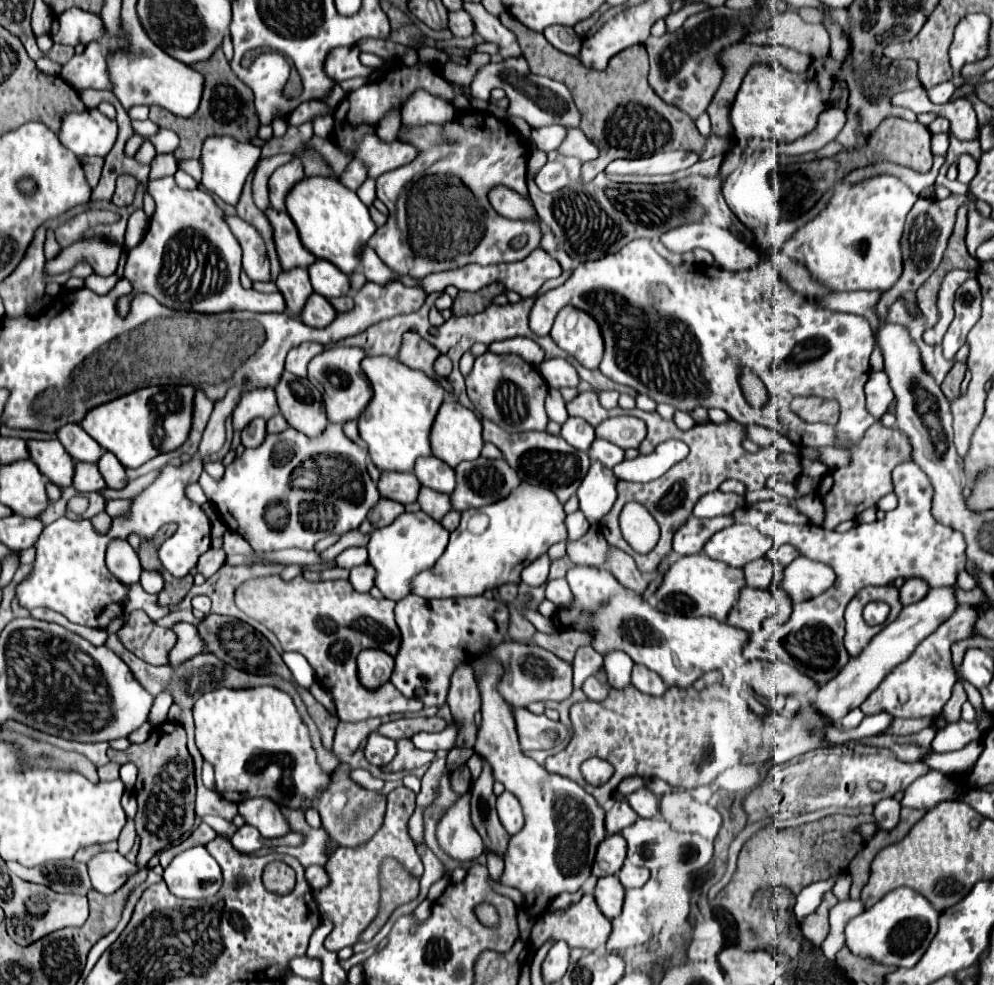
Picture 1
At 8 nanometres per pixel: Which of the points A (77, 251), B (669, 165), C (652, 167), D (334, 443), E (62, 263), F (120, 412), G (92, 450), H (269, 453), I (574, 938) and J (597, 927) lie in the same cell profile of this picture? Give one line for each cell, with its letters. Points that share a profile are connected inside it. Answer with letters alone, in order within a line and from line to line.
A E
B C
D H
F
G
I J

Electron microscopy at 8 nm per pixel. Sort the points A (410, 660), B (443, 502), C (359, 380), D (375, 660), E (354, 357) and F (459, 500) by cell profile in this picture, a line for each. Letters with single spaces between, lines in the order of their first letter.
A
B
C E
D
F

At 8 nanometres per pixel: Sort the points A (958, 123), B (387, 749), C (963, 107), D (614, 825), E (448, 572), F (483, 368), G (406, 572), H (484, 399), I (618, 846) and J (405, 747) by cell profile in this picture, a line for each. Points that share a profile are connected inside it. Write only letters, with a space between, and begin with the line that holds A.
A C
B
D
E
F H
G
I
J

